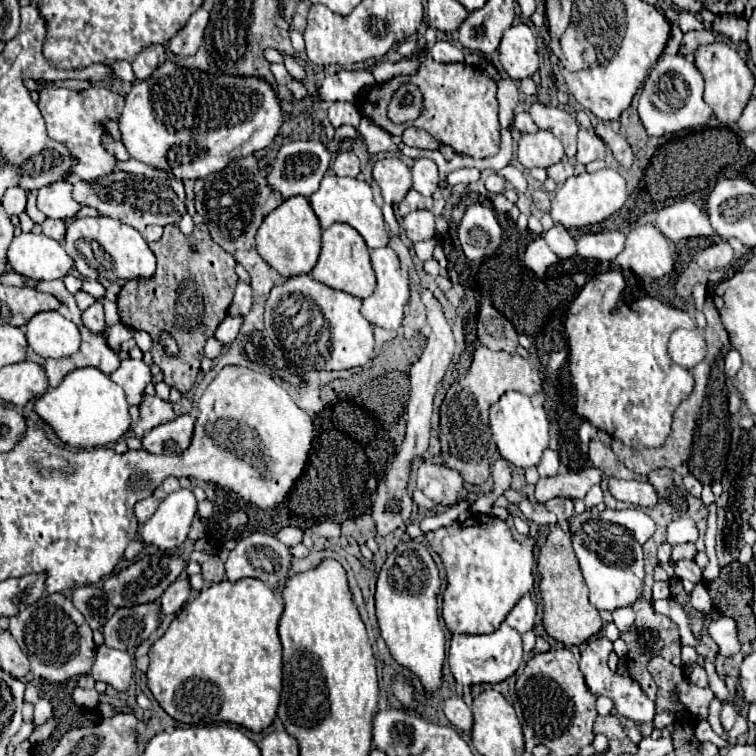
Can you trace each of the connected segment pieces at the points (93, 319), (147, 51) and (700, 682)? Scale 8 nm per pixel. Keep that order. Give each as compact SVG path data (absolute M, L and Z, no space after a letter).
M96 300L90 308L84 310L82 314L82 322L86 328L90 328L92 332L102 332L106 326L104 326L104 308L102 308L102 302Z
M156 44L156 46L150 46L150 48L144 48L136 60L132 62L132 68L134 68L134 74L138 80L146 80L160 64L164 64L166 60L166 52L164 52L164 46L162 44Z
M694 664L692 666L692 672L688 674L688 678L690 678L690 682L692 684L696 684L696 686L708 686L708 676L706 676L706 670L702 668L702 664Z

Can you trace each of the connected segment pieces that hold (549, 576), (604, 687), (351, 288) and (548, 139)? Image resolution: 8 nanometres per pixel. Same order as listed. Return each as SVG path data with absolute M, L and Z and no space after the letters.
M554 526L548 532L544 544L540 546L538 574L540 574L540 592L544 606L544 614L542 614L544 630L552 638L564 642L566 646L578 646L586 642L590 636L598 634L598 630L602 628L602 618L588 600L588 588L582 578L578 558L572 550L570 536L560 526Z
M602 636L602 638L596 638L592 640L584 650L582 650L582 658L580 658L580 670L586 678L586 686L588 690L594 694L594 696L608 696L612 702L614 702L614 708L618 714L630 718L630 720L636 720L636 722L650 722L656 714L656 708L654 708L654 702L646 696L642 691L639 684L627 676L618 676L616 672L612 672L608 668L608 654L612 652L612 642Z
M336 222L324 230L322 252L320 252L318 264L312 268L312 276L326 286L348 292L356 298L366 298L376 288L376 276L374 276L372 264L370 264L368 246L366 246L364 238L352 226L348 226L344 222Z
M538 130L534 134L522 134L518 140L518 160L524 168L548 168L564 158L562 142L546 130Z

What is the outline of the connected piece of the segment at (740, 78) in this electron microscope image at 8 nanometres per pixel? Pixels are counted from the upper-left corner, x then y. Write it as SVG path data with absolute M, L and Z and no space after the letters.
M714 42L714 44L706 44L706 46L698 48L694 58L696 58L696 68L700 70L700 74L704 76L704 82L706 82L704 102L712 108L714 116L722 124L726 124L726 126L736 124L738 116L742 114L746 102L752 96L752 86L754 86L754 78L752 78L752 72L748 70L746 62L738 56L738 52L734 48L730 48L724 42Z

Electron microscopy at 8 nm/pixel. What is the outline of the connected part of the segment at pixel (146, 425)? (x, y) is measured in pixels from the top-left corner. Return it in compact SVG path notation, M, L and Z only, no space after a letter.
M146 396L140 404L140 418L138 418L134 432L138 438L142 438L152 428L156 428L164 422L170 422L174 418L176 418L176 412L174 412L174 406L170 400L162 400L158 396Z

